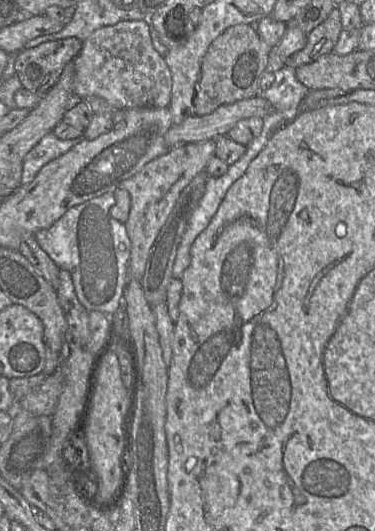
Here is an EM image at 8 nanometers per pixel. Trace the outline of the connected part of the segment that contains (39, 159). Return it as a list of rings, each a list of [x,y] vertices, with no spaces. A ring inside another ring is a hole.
[[[53,131],[46,134],[24,157],[21,186],[32,182],[44,165],[68,152],[82,138],[62,140]]]

